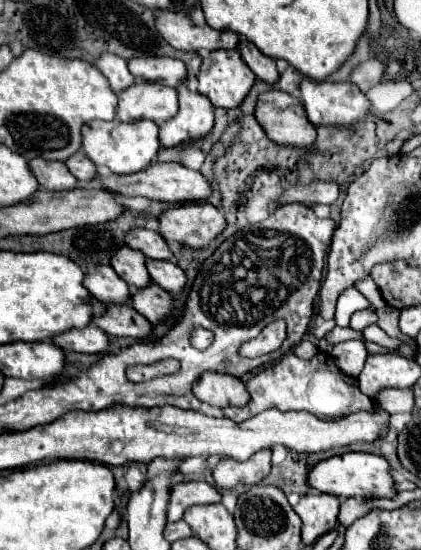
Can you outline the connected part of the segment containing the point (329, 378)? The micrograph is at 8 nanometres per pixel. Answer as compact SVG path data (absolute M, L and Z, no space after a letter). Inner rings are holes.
M319 351L312 359L303 360L295 356L293 352L285 354L279 362L267 366L265 370L253 374L247 380L247 388L251 394L251 400L245 408L225 408L225 416L243 422L251 416L257 416L259 412L267 408L277 410L307 410L315 414L317 418L343 418L347 414L353 414L357 410L371 410L373 400L359 392L357 378L345 376L331 355Z

